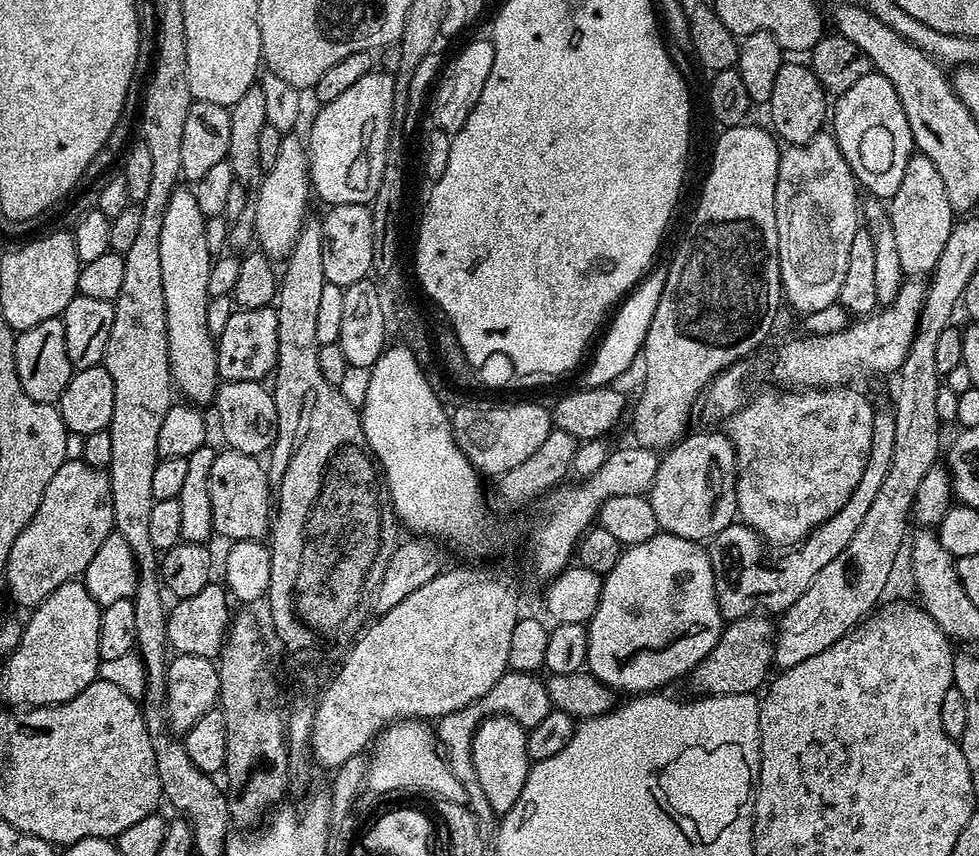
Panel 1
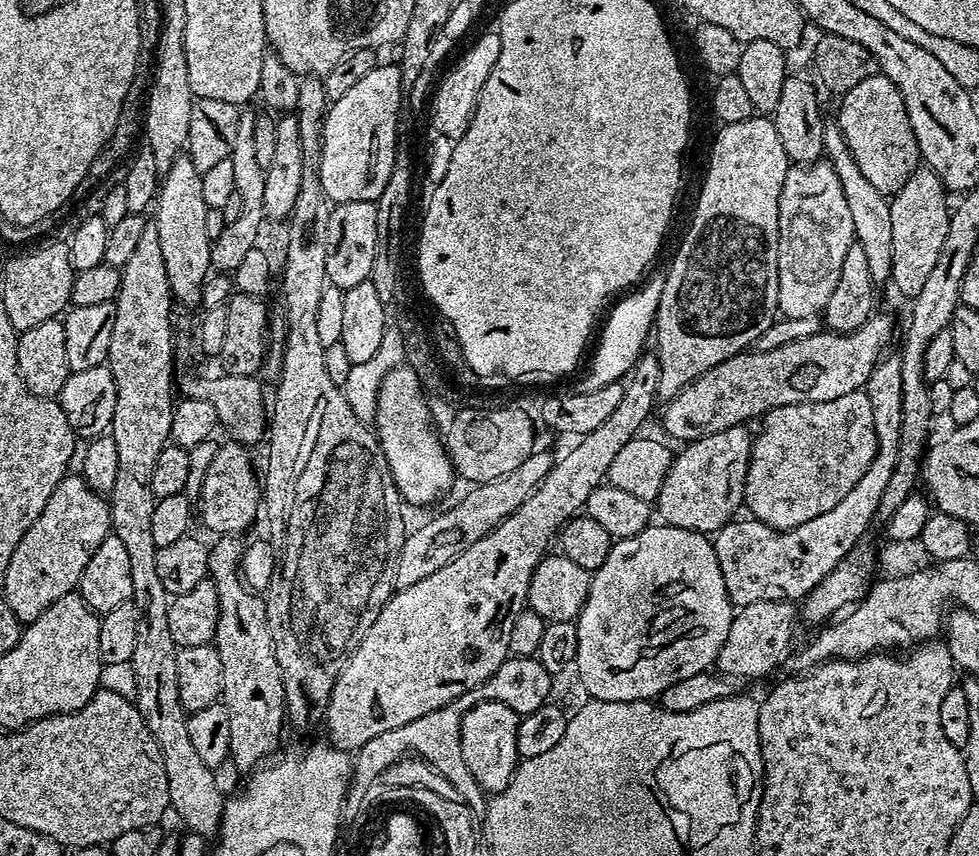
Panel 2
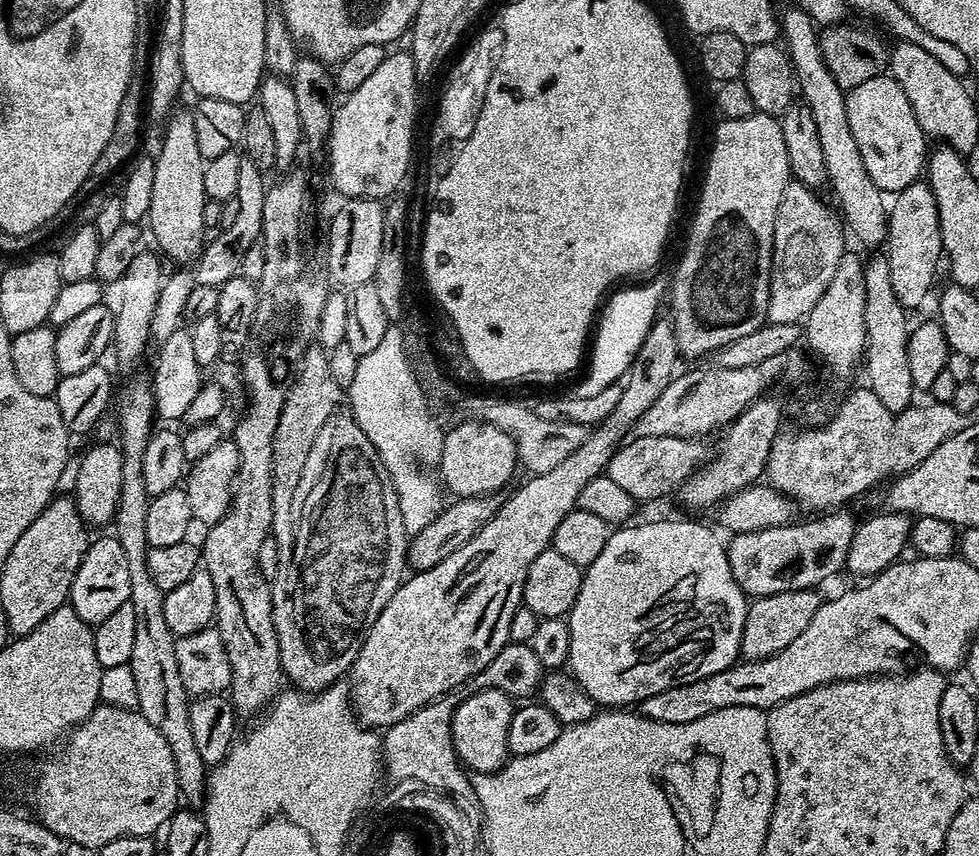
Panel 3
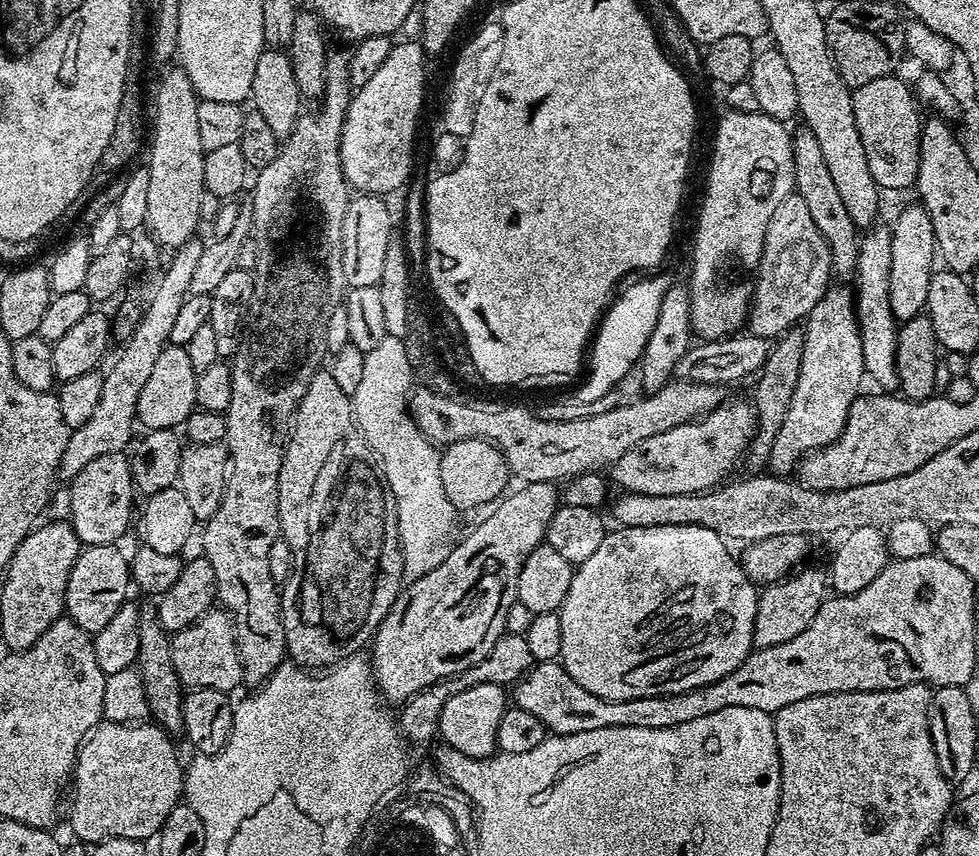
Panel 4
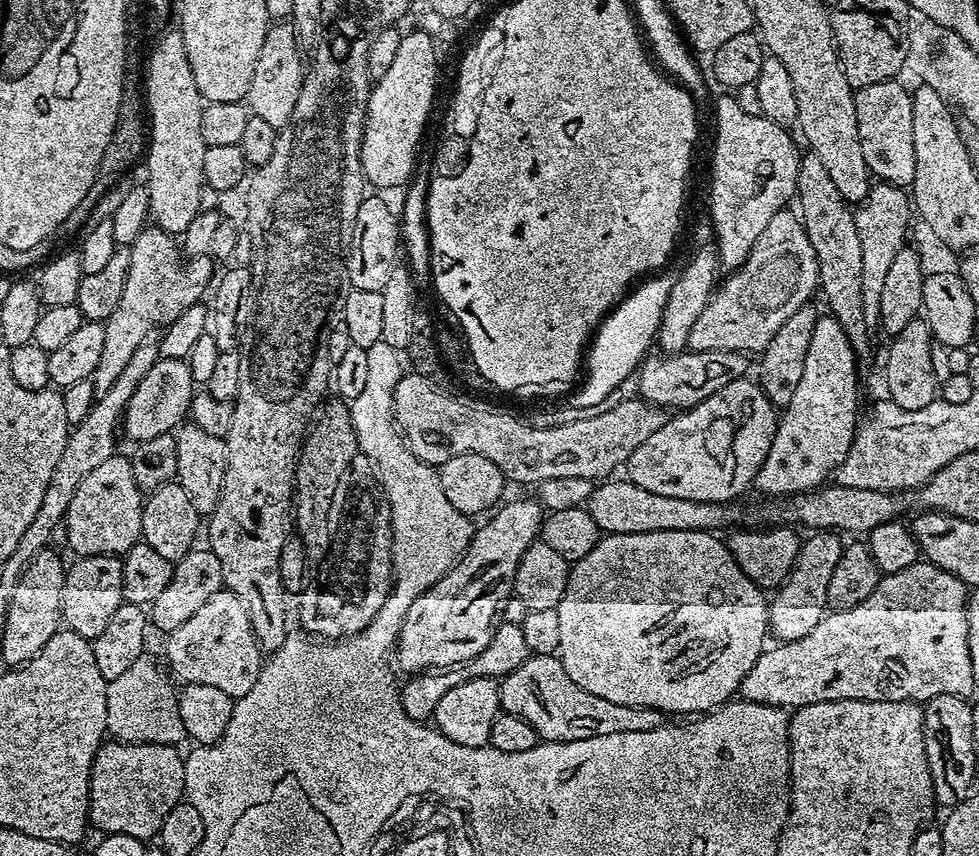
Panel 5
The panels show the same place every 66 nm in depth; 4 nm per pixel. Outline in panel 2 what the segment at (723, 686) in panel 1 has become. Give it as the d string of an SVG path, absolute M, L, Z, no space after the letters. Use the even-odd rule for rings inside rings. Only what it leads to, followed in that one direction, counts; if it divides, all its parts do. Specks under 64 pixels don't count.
M767 600L743 605L733 615L730 634L722 644L715 667L723 675L737 681L760 680L768 676L784 660L792 644L792 631L798 624L798 608L791 600Z

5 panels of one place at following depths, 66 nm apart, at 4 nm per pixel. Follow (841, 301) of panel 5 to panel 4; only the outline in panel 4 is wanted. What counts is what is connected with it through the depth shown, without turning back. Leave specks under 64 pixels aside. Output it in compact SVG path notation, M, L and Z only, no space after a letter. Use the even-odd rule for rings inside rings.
M803 126L797 127L792 135L792 153L794 154L794 180L795 193L800 196L809 207L810 216L814 224L826 238L828 249L832 255L832 271L837 277L851 277L856 270L856 259L860 249L858 229L850 214L843 205L839 191L831 179L830 170L827 169L826 158L823 157L819 147L818 138L814 137L812 131Z

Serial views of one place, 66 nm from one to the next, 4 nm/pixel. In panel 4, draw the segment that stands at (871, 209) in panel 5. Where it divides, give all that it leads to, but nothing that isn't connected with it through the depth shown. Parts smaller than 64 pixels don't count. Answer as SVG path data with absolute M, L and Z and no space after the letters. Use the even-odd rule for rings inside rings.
M873 227L859 237L860 249L856 259L854 273L854 303L856 305L856 321L860 327L862 338L862 362L869 381L877 384L877 389L892 390L898 385L896 369L896 347L898 346L898 322L894 318L894 310L890 310L890 258L892 257L892 234L887 227Z

